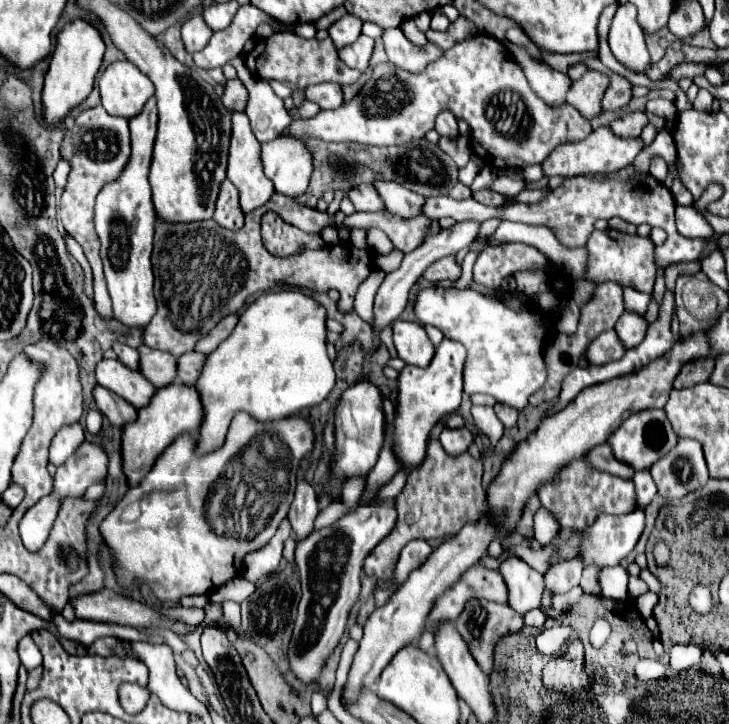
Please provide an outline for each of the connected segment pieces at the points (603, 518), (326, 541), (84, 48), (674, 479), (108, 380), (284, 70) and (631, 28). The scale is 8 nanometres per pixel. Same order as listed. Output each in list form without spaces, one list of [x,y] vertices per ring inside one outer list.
[[[636,508],[634,512],[630,514],[622,514],[622,516],[610,516],[610,514],[600,514],[600,518],[596,518],[596,522],[592,526],[588,526],[588,530],[560,530],[560,538],[570,538],[570,536],[580,536],[580,550],[578,550],[578,558],[582,560],[582,566],[614,566],[618,564],[622,558],[626,558],[642,530],[644,530],[644,522],[646,522],[646,516],[644,516],[644,510],[642,508]]]
[[[394,500],[368,504],[356,512],[340,518],[328,528],[312,532],[304,542],[296,544],[296,564],[302,582],[302,600],[298,604],[298,616],[288,648],[288,664],[294,676],[306,686],[314,686],[334,648],[338,646],[348,614],[360,596],[362,562],[370,550],[390,534],[396,524]]]
[[[74,20],[64,26],[64,30],[56,36],[56,50],[50,58],[50,68],[46,72],[42,88],[42,106],[44,106],[42,118],[46,124],[58,126],[76,106],[80,106],[88,98],[88,94],[94,88],[94,78],[100,68],[102,56],[104,56],[104,42],[92,24],[84,20]]]
[[[680,438],[678,444],[652,468],[652,478],[658,486],[658,494],[664,500],[680,500],[688,492],[702,488],[708,482],[708,468],[704,462],[704,450],[700,442]]]
[[[104,358],[96,364],[96,380],[108,390],[126,398],[134,408],[142,408],[156,392],[138,370],[128,370],[118,358]]]
[[[274,32],[272,36],[258,40],[254,50],[246,54],[244,62],[254,76],[262,80],[274,78],[278,82],[288,82],[288,84],[294,84],[292,88],[300,88],[300,90],[320,82],[336,82],[340,86],[346,86],[346,84],[354,84],[360,78],[358,70],[352,70],[344,66],[344,62],[340,62],[338,52],[330,38],[306,40],[294,32]]]
[[[632,2],[620,4],[612,28],[610,28],[610,50],[618,62],[634,72],[644,72],[650,64],[650,54],[644,44],[644,32],[638,26],[636,6]]]

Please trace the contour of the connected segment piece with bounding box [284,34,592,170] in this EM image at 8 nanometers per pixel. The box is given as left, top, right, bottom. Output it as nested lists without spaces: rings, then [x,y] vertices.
[[[480,34],[470,40],[462,40],[454,48],[446,50],[442,58],[430,62],[420,74],[410,74],[392,64],[378,64],[356,98],[344,102],[336,110],[320,110],[314,118],[292,120],[292,124],[284,130],[284,136],[294,136],[298,140],[318,138],[324,142],[362,142],[374,146],[406,144],[422,138],[428,130],[432,130],[436,114],[444,108],[452,110],[456,118],[462,118],[470,124],[478,158],[490,168],[500,170],[542,164],[556,146],[564,142],[584,140],[592,132],[590,122],[574,106],[568,106],[568,102],[564,102],[564,106],[544,104],[544,100],[540,100],[528,86],[522,68],[512,62],[506,46],[490,34]]]

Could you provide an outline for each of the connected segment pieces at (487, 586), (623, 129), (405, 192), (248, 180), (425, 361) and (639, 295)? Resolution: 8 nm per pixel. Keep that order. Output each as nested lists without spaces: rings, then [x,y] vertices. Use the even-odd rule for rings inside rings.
[[[478,560],[472,568],[468,568],[462,578],[450,586],[436,602],[434,602],[434,608],[432,608],[432,614],[428,616],[428,624],[426,624],[426,632],[422,634],[418,646],[422,650],[426,650],[428,654],[434,654],[434,626],[436,622],[440,620],[456,620],[462,610],[464,610],[464,604],[470,600],[470,598],[486,598],[486,600],[494,600],[494,602],[500,602],[500,604],[508,604],[508,588],[504,586],[504,580],[500,578],[500,572],[498,570],[490,570],[482,564],[482,560]]]
[[[636,110],[636,112],[630,112],[630,114],[622,116],[622,118],[616,118],[610,124],[610,128],[618,136],[630,136],[630,138],[634,138],[634,136],[640,136],[640,132],[646,126],[646,122],[648,122],[646,114],[642,110]]]
[[[376,180],[376,192],[380,194],[384,206],[402,218],[412,218],[420,214],[420,206],[424,204],[424,196],[418,196],[416,192],[408,190],[406,186],[400,186],[392,180]]]
[[[232,112],[232,138],[230,138],[230,150],[228,150],[228,172],[226,172],[226,176],[238,188],[240,208],[242,208],[244,214],[260,208],[274,194],[272,182],[262,172],[262,164],[260,164],[260,142],[252,134],[248,116],[244,112]]]
[[[398,320],[392,324],[394,346],[406,364],[428,366],[434,356],[434,346],[418,322]]]
[[[624,288],[624,304],[628,310],[644,314],[648,302],[650,302],[650,294],[644,294],[644,292],[638,292],[632,288]]]

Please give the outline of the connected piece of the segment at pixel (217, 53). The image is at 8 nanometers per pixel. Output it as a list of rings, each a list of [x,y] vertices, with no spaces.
[[[240,6],[238,14],[230,22],[228,28],[218,30],[212,34],[210,42],[206,44],[204,50],[194,54],[194,64],[204,70],[212,68],[222,68],[230,60],[242,54],[244,44],[254,36],[256,28],[260,22],[270,22],[272,18],[258,10],[256,6]]]

